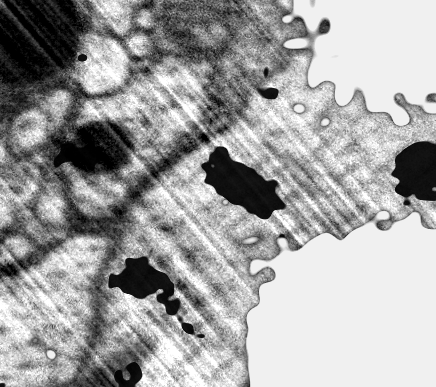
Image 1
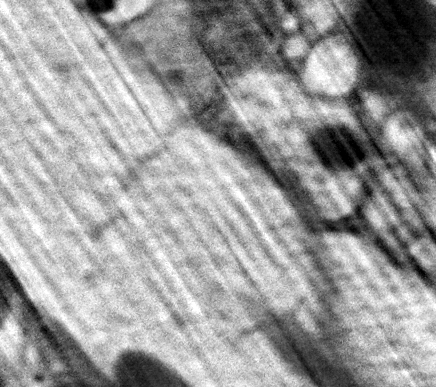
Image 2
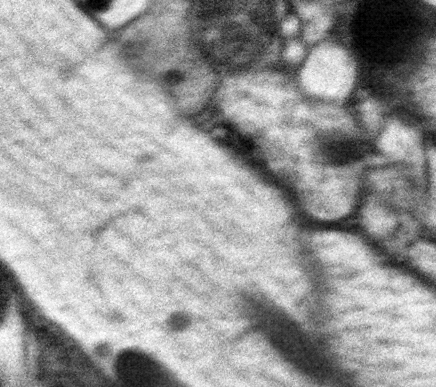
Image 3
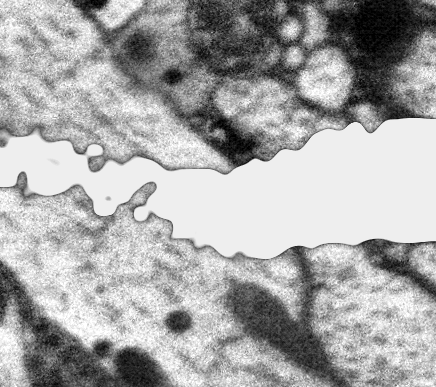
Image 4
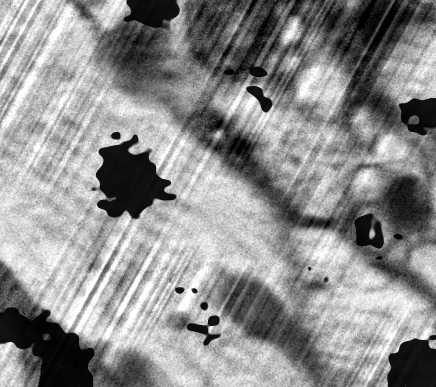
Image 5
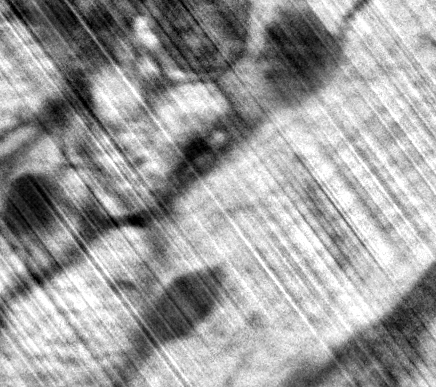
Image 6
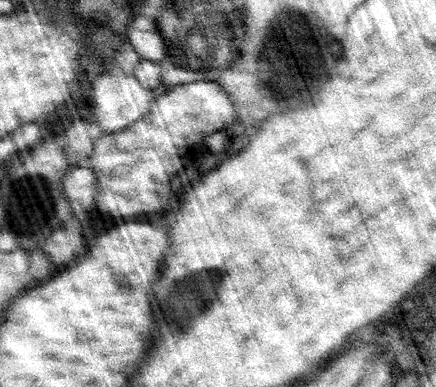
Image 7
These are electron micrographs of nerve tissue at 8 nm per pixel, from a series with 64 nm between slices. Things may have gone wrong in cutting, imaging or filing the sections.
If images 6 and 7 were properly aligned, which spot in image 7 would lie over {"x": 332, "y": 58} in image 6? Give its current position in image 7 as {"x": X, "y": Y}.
{"x": 332, "y": 58}

